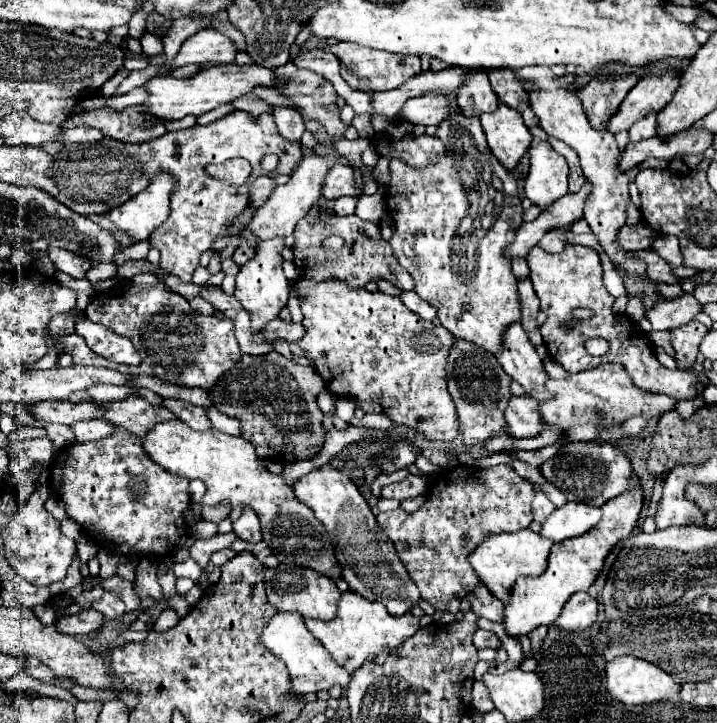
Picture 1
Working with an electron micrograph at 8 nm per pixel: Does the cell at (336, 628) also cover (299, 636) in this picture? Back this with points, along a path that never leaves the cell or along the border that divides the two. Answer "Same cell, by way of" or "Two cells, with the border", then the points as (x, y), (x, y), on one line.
Two cells, with the border (303, 617), (306, 628), (314, 635), (314, 638), (320, 641), (320, 644), (330, 653), (336, 664), (346, 669), (347, 673), (351, 675)

